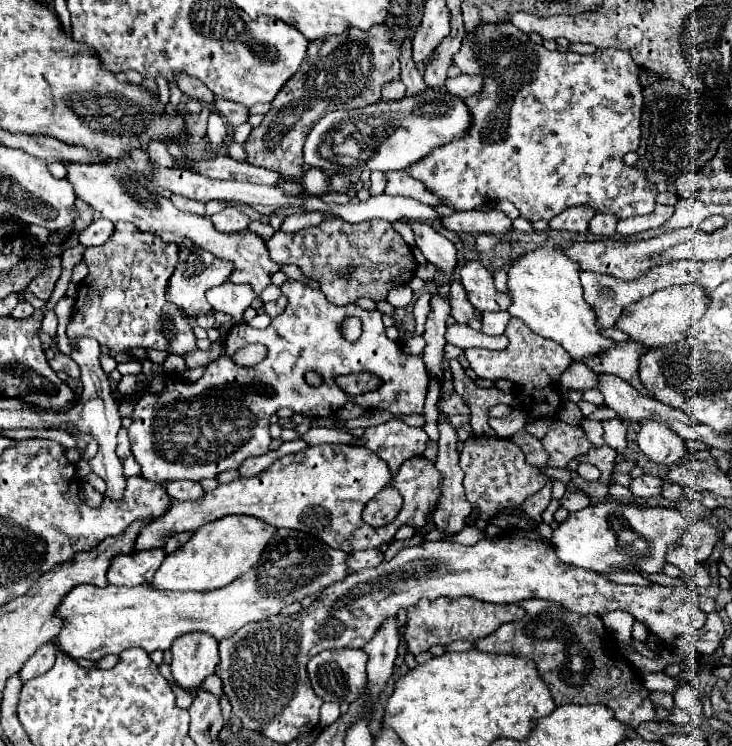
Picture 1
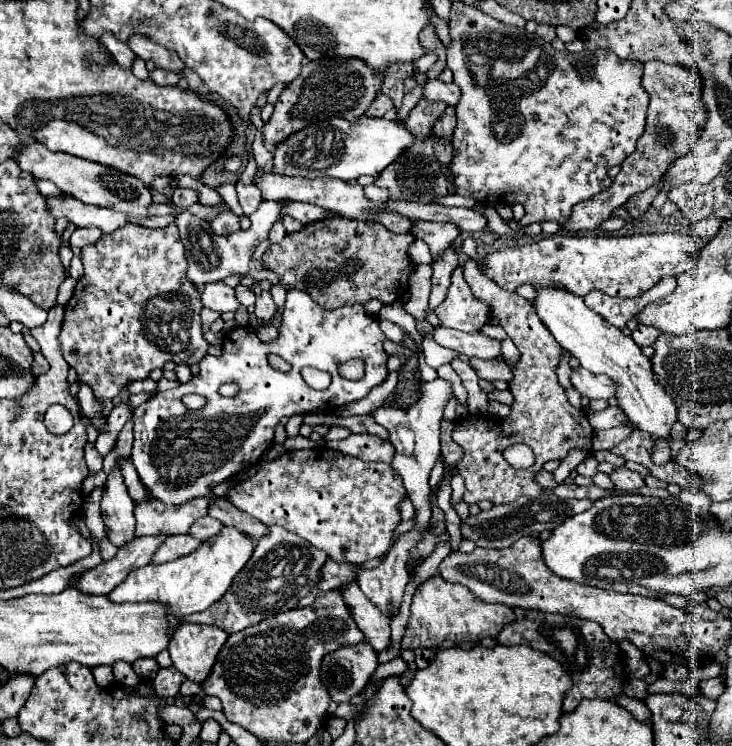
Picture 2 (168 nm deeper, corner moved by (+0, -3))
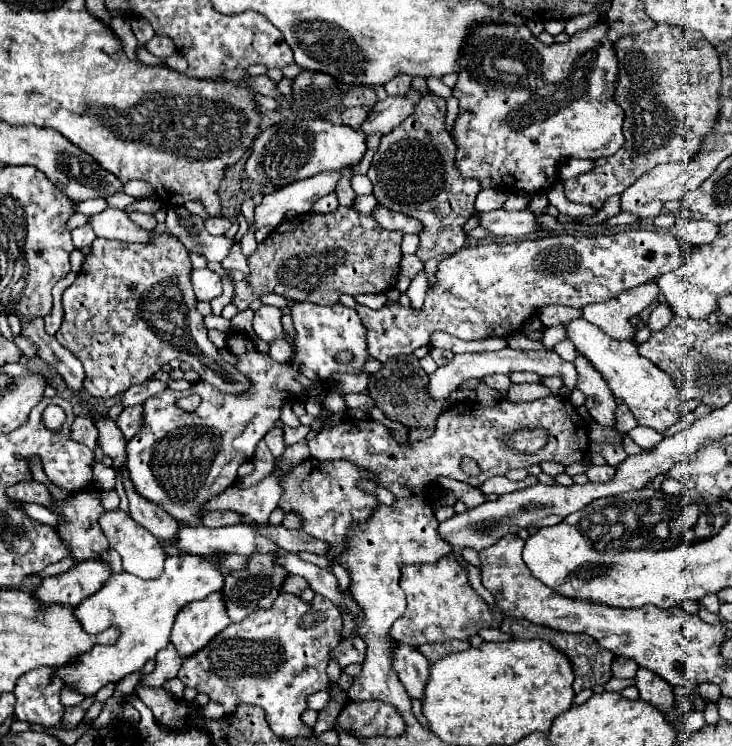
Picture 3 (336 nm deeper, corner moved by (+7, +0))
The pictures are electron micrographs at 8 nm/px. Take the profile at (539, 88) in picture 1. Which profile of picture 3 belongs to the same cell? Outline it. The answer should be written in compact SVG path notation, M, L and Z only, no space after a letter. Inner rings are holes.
M478 23L472 27L468 33L468 39L464 39L462 55L460 55L460 73L458 81L452 89L452 95L458 99L460 111L458 119L454 123L454 129L450 131L458 151L456 151L456 169L464 177L478 179L482 183L482 189L502 189L510 193L528 193L528 195L538 195L546 193L550 187L554 187L560 181L560 167L568 159L600 159L606 155L616 153L624 145L624 135L622 135L622 123L624 123L624 109L612 99L612 87L616 85L616 55L610 49L612 43L606 39L606 23L598 23L586 31L574 33L568 43L562 45L544 45L538 41L526 25L506 25L506 23Z

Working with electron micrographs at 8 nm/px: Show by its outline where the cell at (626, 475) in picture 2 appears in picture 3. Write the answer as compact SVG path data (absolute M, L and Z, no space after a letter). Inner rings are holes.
M590 465L590 469L586 471L588 479L596 481L596 483L608 483L614 473L616 473L616 469L610 467L610 465L602 465L602 467L600 465Z

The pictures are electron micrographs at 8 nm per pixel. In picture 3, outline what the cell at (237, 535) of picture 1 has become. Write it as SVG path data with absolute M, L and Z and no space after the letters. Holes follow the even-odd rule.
M220 553L200 557L200 555L180 555L180 557L166 557L164 571L158 579L140 579L132 573L118 573L112 575L100 591L92 597L84 599L76 607L76 617L84 625L88 633L100 633L112 625L120 627L122 635L114 645L96 645L86 655L80 655L74 663L60 667L58 675L68 683L78 687L84 695L96 695L100 687L108 681L120 681L132 671L144 667L144 663L160 649L164 649L170 641L170 629L176 613L186 607L186 603L206 599L208 595L222 589L224 577L216 567L220 563Z

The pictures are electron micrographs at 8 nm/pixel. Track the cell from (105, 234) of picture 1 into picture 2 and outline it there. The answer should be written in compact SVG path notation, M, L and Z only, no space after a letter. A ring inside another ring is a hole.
M93 226L91 228L77 228L71 238L69 238L69 244L75 246L75 248L85 248L85 246L91 246L95 244L99 238L101 238L101 230L95 230Z

